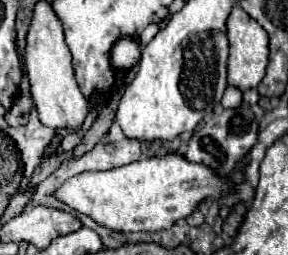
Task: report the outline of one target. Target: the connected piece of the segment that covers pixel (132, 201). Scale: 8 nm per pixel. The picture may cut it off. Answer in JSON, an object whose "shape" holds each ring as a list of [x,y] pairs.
{"shape":[[[167,154],[107,172],[77,174],[65,180],[55,198],[115,232],[155,232],[171,228],[179,218],[187,218],[203,198],[219,198],[225,184],[227,178],[217,178],[207,166],[187,162],[179,154]]]}

